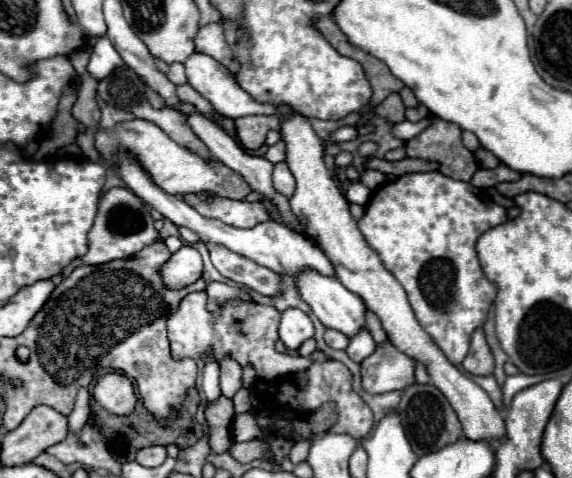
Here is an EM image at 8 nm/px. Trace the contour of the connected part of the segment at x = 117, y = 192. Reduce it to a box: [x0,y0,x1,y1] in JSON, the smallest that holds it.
[82,187,162,265]

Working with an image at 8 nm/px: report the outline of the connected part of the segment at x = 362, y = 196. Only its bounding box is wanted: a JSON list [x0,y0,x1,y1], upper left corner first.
[346,183,372,205]

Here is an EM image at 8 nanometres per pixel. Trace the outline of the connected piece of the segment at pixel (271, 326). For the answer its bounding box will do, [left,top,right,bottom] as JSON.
[168,293,330,381]

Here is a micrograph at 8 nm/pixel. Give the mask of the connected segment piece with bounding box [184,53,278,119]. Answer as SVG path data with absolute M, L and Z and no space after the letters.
M192 53L192 55L184 61L184 67L186 67L188 83L190 83L204 99L210 101L210 105L214 107L214 111L218 111L218 113L224 115L224 117L236 119L236 117L244 117L244 115L274 115L274 113L278 111L274 105L262 105L262 103L254 101L246 91L238 89L238 83L234 81L232 73L230 73L222 63L218 63L214 57L210 57L210 55Z

